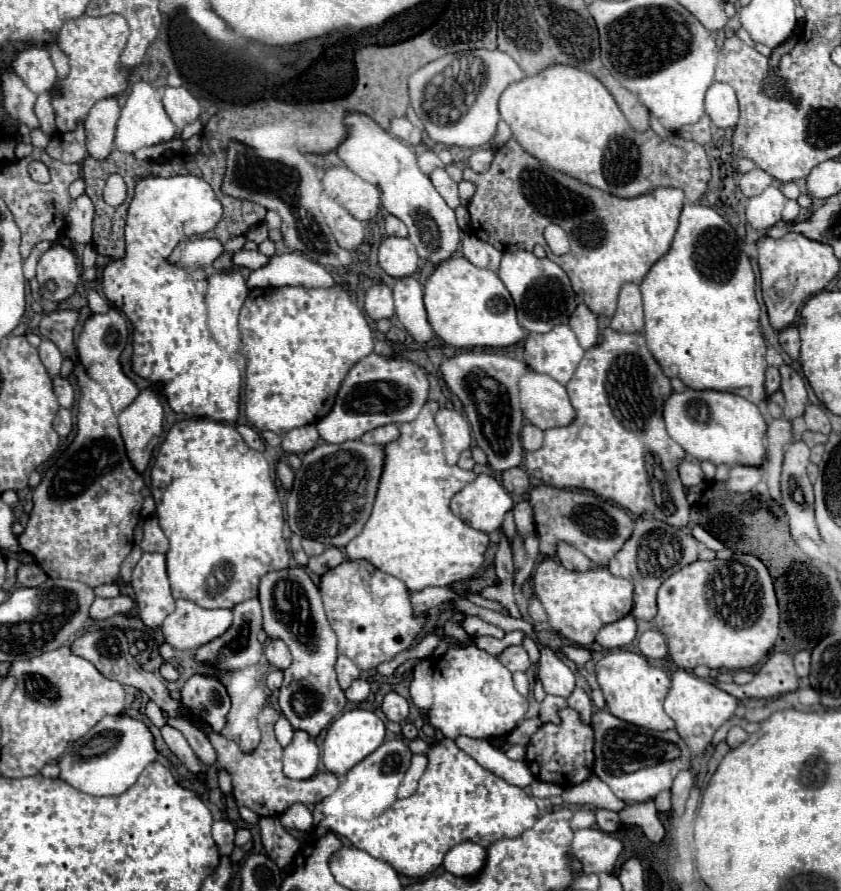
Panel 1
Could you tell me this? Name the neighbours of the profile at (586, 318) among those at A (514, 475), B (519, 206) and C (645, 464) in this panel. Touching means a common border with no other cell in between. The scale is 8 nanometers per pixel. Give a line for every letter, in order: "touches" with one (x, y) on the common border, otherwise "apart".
A: apart
B: touches (588, 307)
C: touches (599, 338)

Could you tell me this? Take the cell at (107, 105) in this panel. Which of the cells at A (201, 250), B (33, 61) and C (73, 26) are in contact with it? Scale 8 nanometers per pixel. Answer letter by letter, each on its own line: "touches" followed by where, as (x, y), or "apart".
A: apart
B: apart
C: touches (95, 102)

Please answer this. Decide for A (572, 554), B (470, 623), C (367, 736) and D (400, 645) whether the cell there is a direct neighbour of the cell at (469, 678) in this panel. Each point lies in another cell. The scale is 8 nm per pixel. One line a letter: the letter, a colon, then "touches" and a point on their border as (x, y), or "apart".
A: apart
B: touches (466, 630)
C: apart
D: apart

